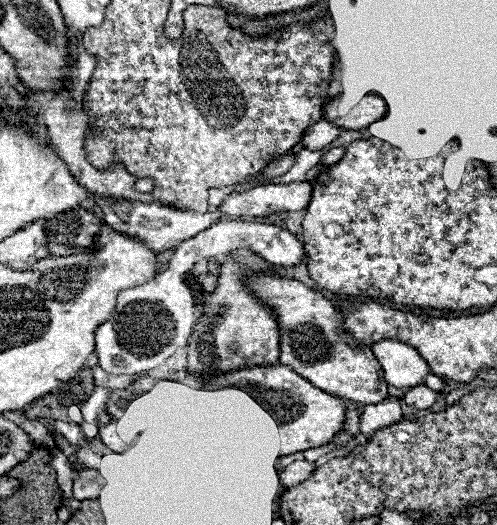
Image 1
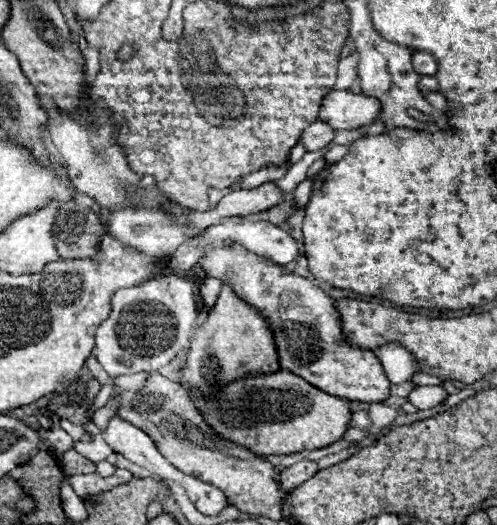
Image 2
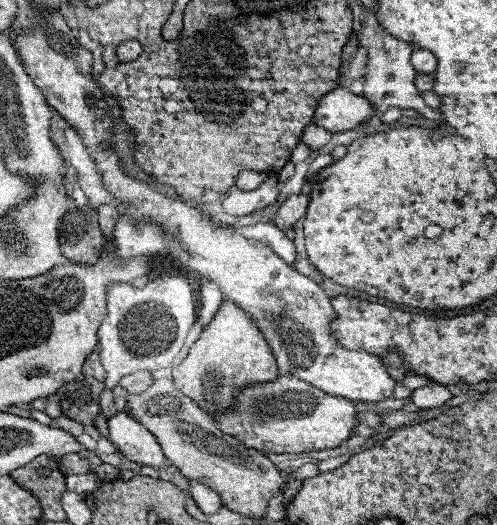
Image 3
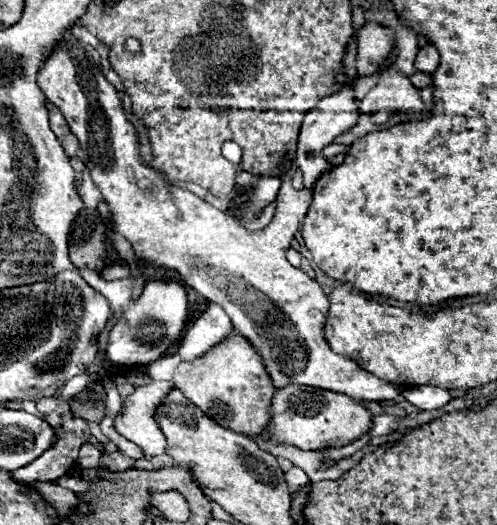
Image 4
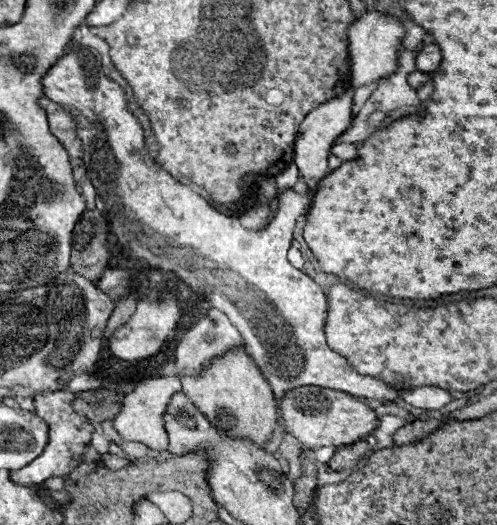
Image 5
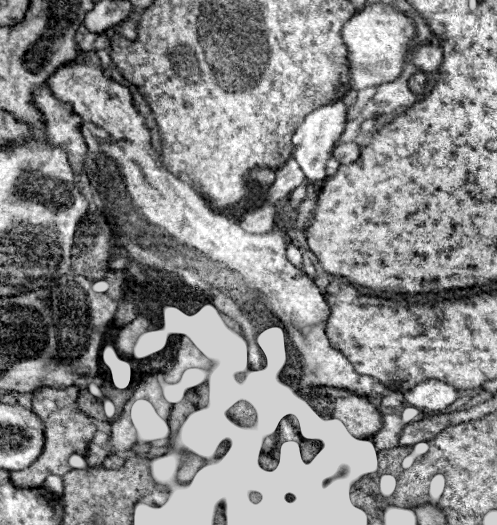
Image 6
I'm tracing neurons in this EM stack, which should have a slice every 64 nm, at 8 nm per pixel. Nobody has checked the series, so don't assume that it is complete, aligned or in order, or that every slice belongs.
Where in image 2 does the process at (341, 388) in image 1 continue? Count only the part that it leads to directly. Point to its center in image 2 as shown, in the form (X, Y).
(308, 333)

